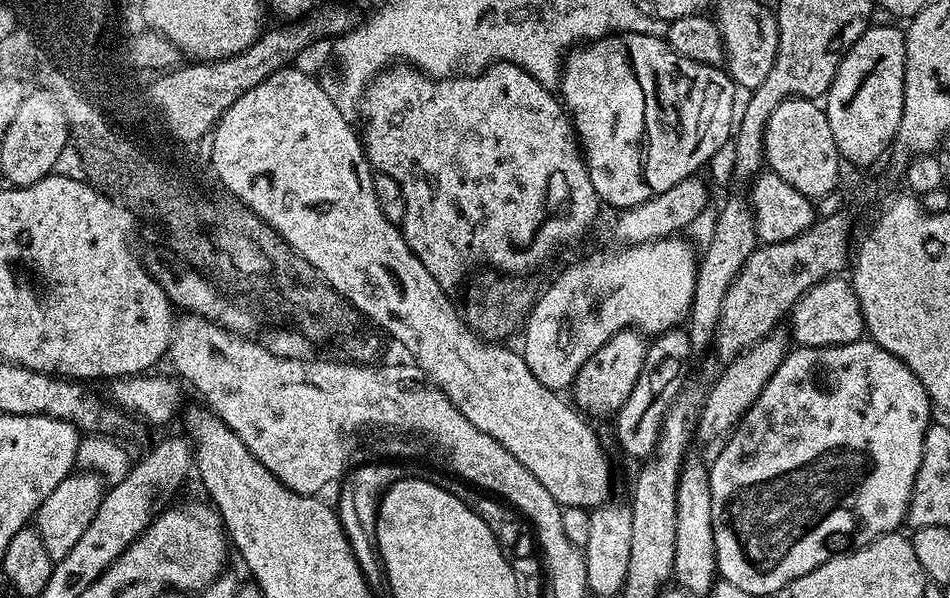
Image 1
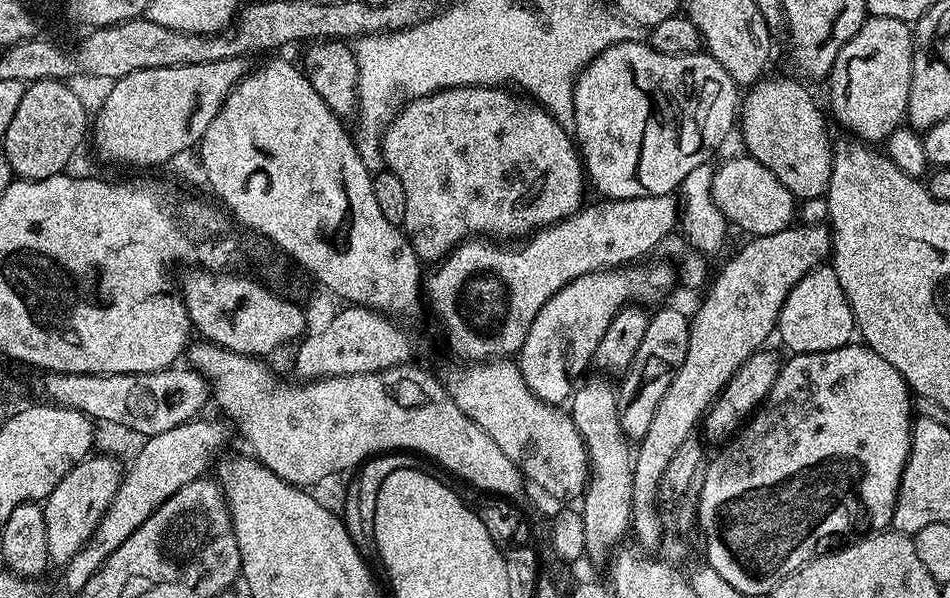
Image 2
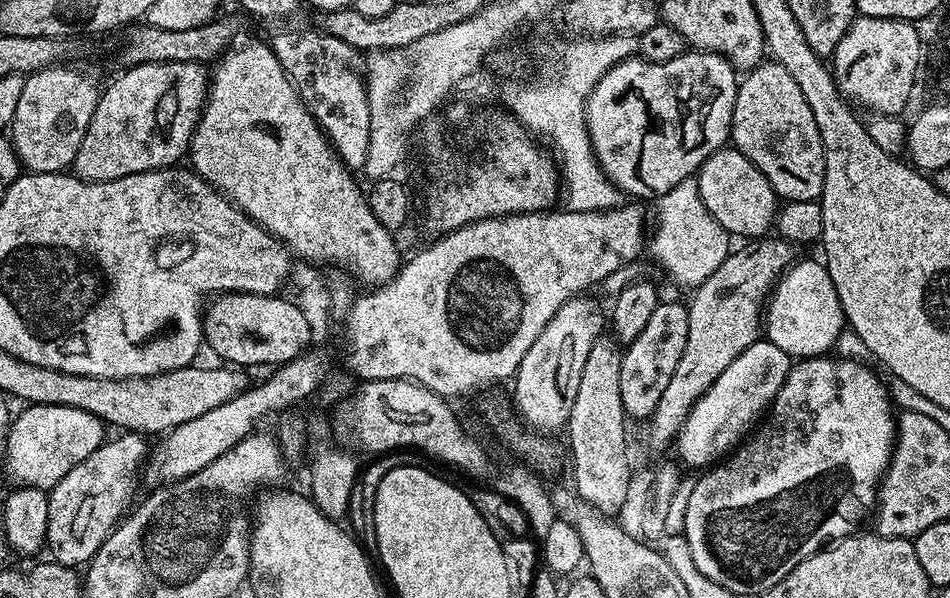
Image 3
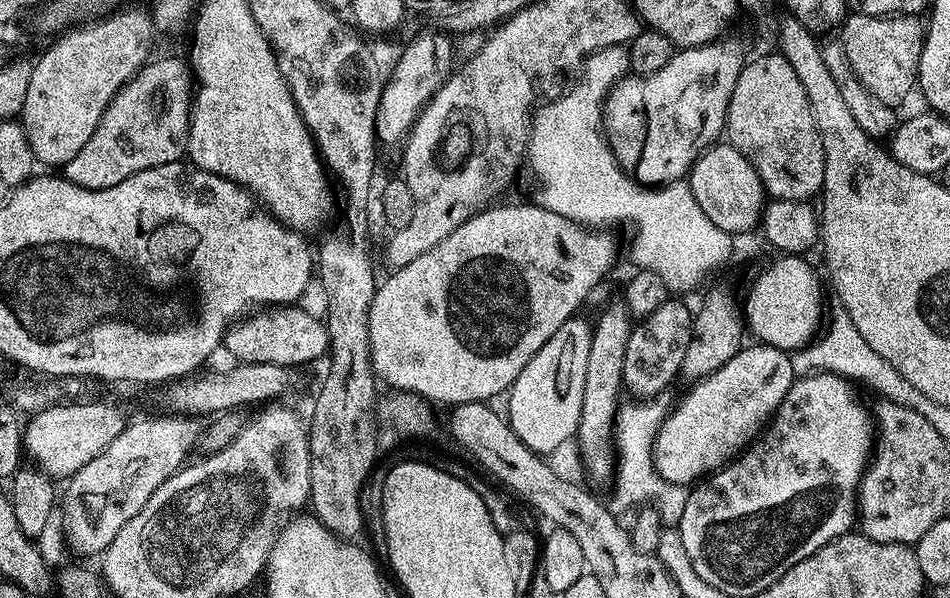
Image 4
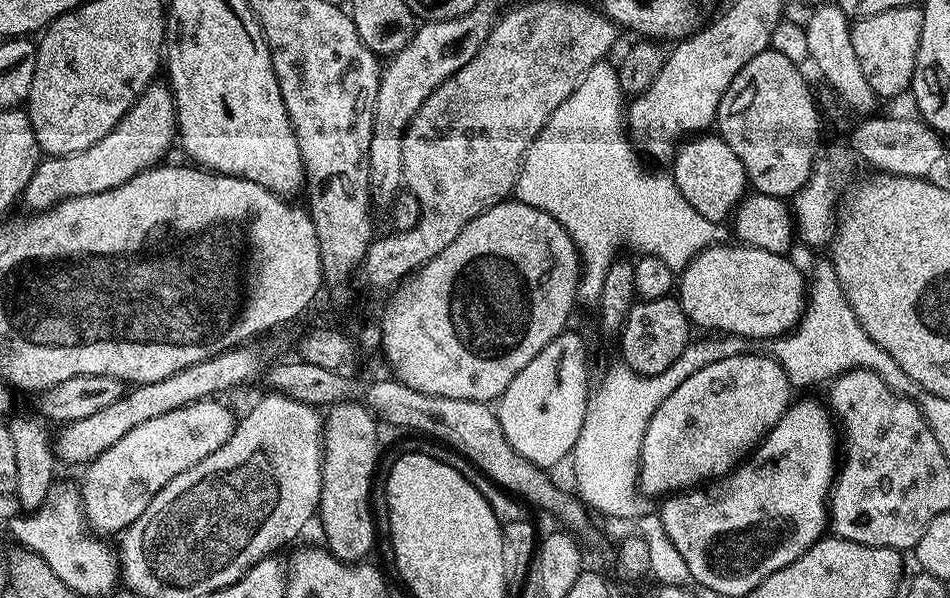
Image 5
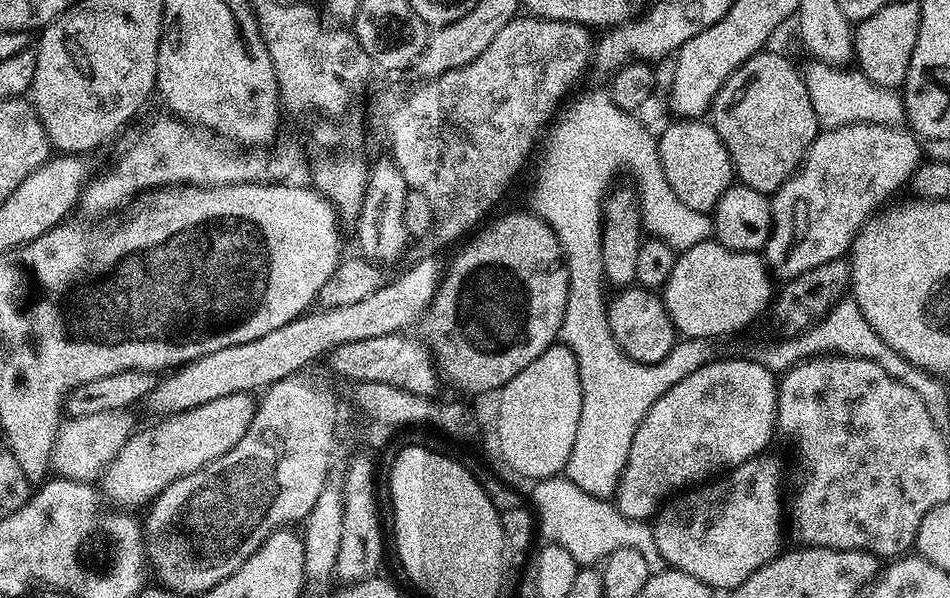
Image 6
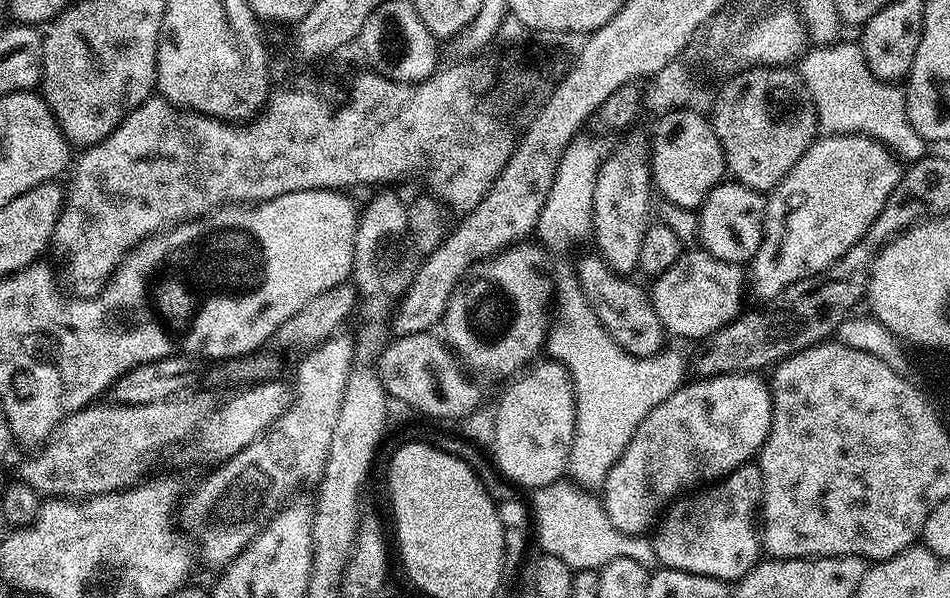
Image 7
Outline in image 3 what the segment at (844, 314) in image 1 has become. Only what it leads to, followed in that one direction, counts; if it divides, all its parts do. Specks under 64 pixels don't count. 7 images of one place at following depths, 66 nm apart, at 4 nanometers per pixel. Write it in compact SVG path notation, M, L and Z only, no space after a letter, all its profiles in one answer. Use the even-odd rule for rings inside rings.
M819 259L799 260L788 265L772 289L762 312L762 332L778 350L786 350L788 356L811 358L825 355L835 347L846 321L827 268Z

